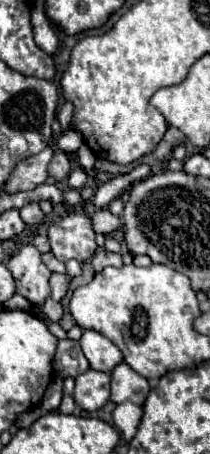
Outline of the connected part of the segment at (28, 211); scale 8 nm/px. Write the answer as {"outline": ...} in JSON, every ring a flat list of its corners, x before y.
{"outline":[[28,203,28,205,24,205,20,209,20,217,22,217,22,221,26,225,36,225,36,223,42,221,44,215,42,215,42,211,40,211,40,207,36,203]]}

